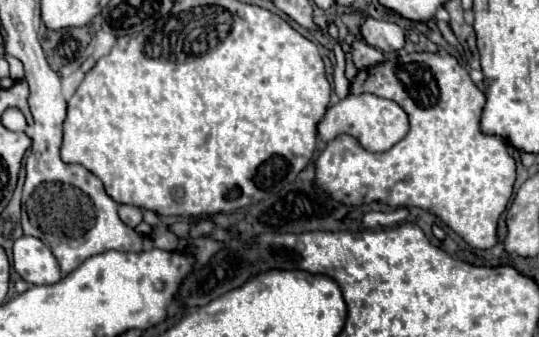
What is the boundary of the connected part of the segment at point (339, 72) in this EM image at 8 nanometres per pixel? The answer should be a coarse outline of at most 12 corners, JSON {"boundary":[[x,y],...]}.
{"boundary":[[339,44],[333,46],[336,65],[334,92],[340,99],[350,93],[345,76],[345,54]]}

